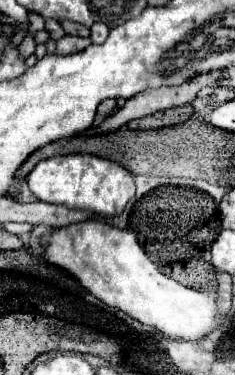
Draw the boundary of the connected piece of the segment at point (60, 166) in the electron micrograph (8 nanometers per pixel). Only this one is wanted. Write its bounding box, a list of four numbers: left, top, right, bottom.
[26,154,134,218]

